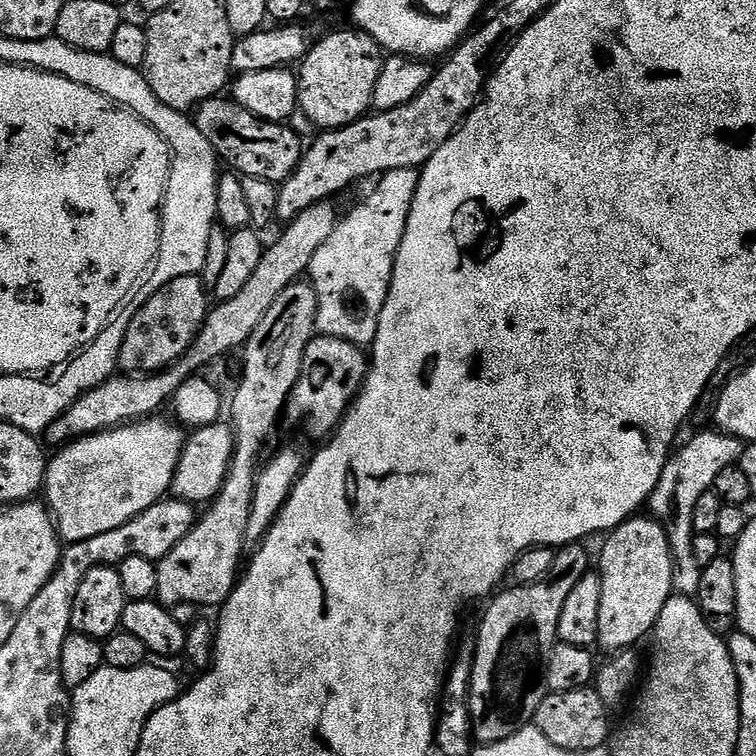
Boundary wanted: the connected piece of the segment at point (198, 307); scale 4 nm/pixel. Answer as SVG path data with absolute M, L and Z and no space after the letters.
M199 275L172 276L169 281L169 284L162 285L161 288L158 289L157 292L154 293L153 296L150 297L149 300L146 301L145 304L142 305L141 308L133 314L133 316L130 316L130 319L128 320L128 329L125 332L125 336L122 338L122 350L120 351L119 363L119 367L123 369L125 373L147 374L149 372L160 372L166 366L170 366L171 364L173 364L173 362L175 362L175 360L177 360L178 358L182 358L182 354L186 354L186 350L190 347L190 345L192 345L192 343L194 342L194 338L202 330L202 326L206 322L206 318L208 317L208 313L210 311L210 303L208 304L208 296L210 300L210 292L206 287L203 279L201 279Z

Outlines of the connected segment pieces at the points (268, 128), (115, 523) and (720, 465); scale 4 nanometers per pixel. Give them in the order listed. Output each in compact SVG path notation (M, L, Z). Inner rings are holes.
M223 95L212 96L208 100L203 100L200 104L197 104L194 109L194 122L198 126L198 130L202 130L206 142L210 142L210 146L214 146L217 157L221 161L229 160L233 164L229 165L241 177L249 178L248 176L252 176L253 181L266 180L270 184L279 186L290 178L290 174L294 174L294 170L304 157L305 141L300 141L299 134L294 129L288 128L292 126L284 122L258 118L258 114L250 114L250 110L246 110L235 100L225 98Z
M149 418L110 428L107 432L95 432L93 436L82 436L63 445L57 451L60 453L48 460L42 492L48 495L46 507L56 521L61 541L77 544L86 538L98 538L98 534L106 534L106 530L118 530L118 526L130 522L169 495L176 467L182 458L186 432L175 419L160 419Z
M719 430L700 432L680 453L669 455L658 484L648 497L647 507L651 515L668 531L668 545L672 555L672 590L676 594L694 594L702 578L701 564L694 558L694 505L703 492L709 491L718 474L727 464L736 464L744 452L745 445L734 436Z

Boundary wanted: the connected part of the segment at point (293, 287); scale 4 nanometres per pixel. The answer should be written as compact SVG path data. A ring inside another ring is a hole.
M297 282L286 286L286 290L282 290L282 294L274 298L274 306L266 310L266 318L258 322L258 330L250 334L244 345L244 373L241 374L240 385L232 396L232 420L230 419L231 427L238 437L236 454L232 458L232 466L222 490L216 496L215 503L207 509L209 512L205 516L203 513L192 525L186 538L182 538L182 542L178 542L178 546L174 546L170 554L162 557L156 565L156 596L161 604L223 606L236 588L238 573L242 568L240 555L246 551L244 539L256 485L256 459L259 458L268 435L275 430L276 419L285 411L289 396L296 389L306 346L316 332L317 314L318 298L311 283Z

